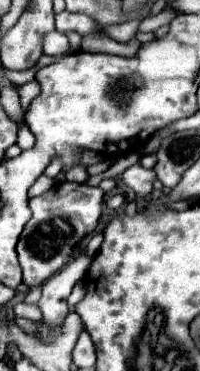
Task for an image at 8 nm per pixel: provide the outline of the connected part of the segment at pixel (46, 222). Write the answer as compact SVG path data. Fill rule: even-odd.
M56 183L46 193L30 199L32 219L26 223L20 241L16 245L24 283L28 287L40 285L58 273L72 257L76 243L80 243L88 233L92 233L102 217L104 191L100 187L90 187L86 183Z

